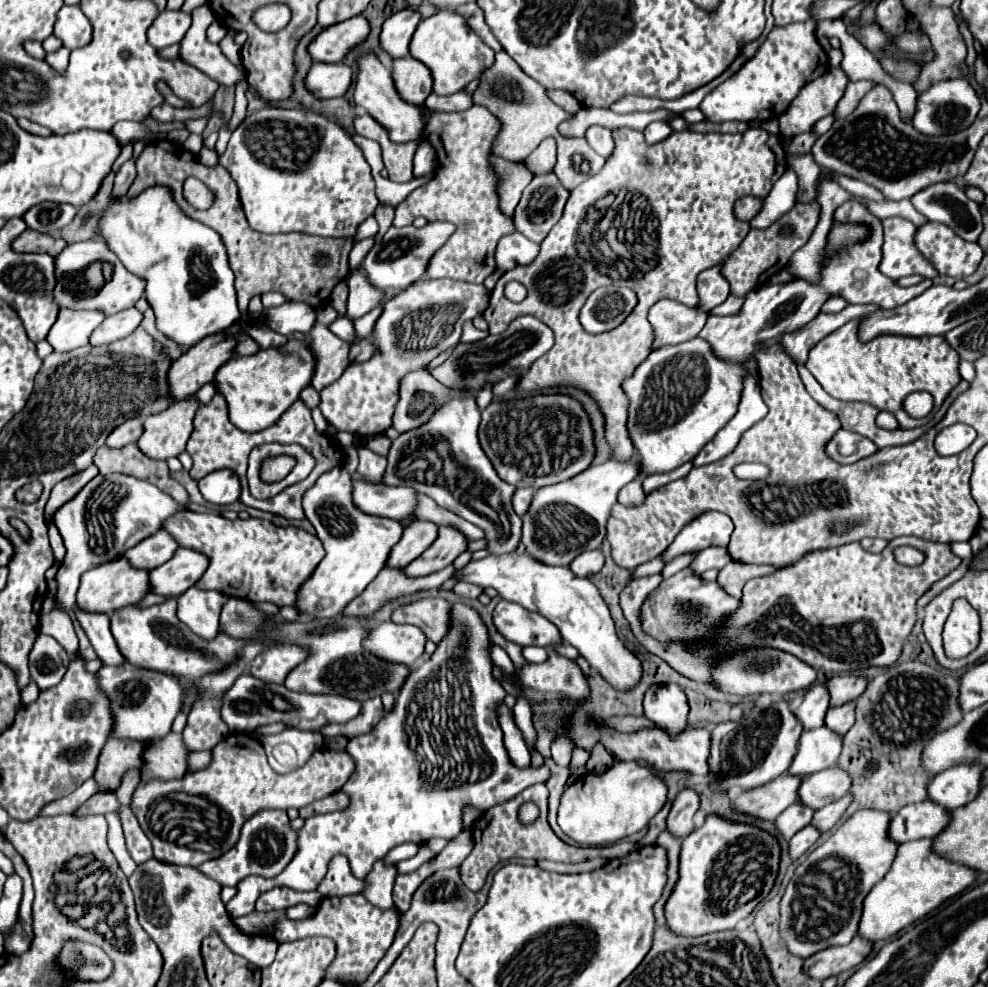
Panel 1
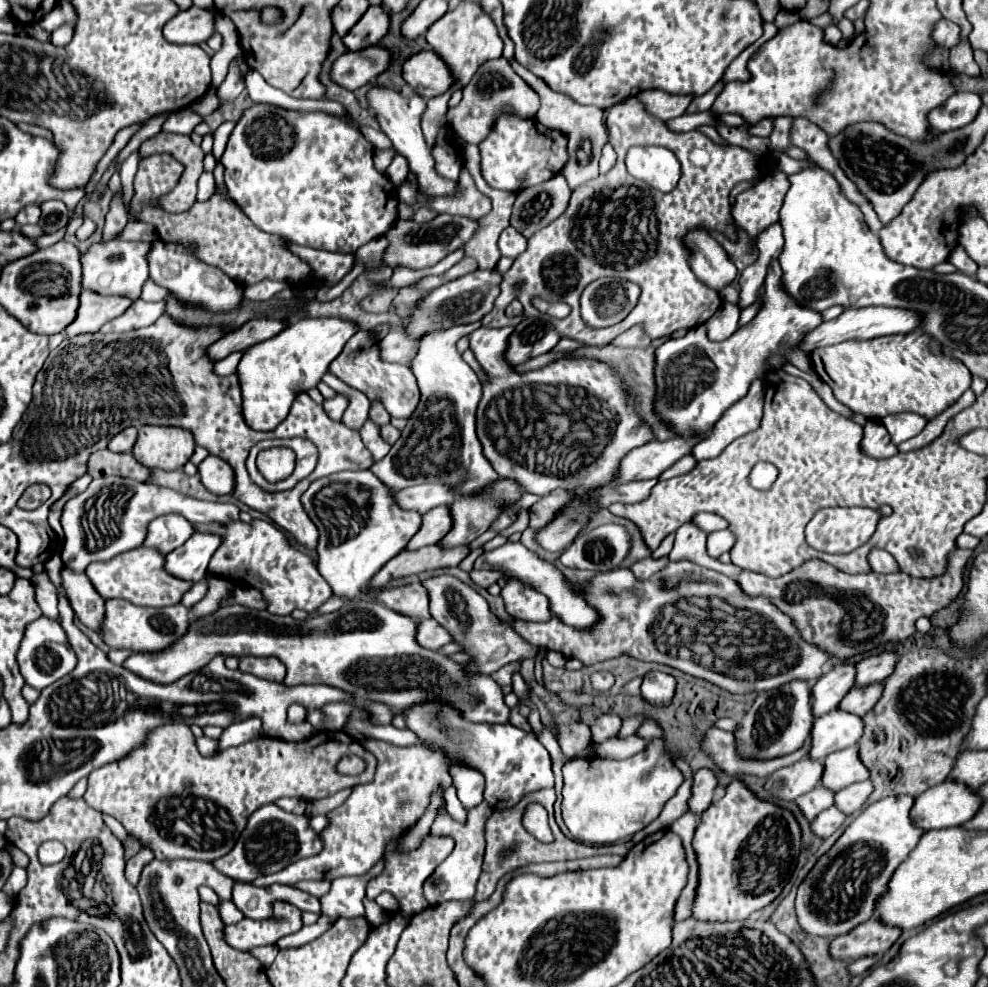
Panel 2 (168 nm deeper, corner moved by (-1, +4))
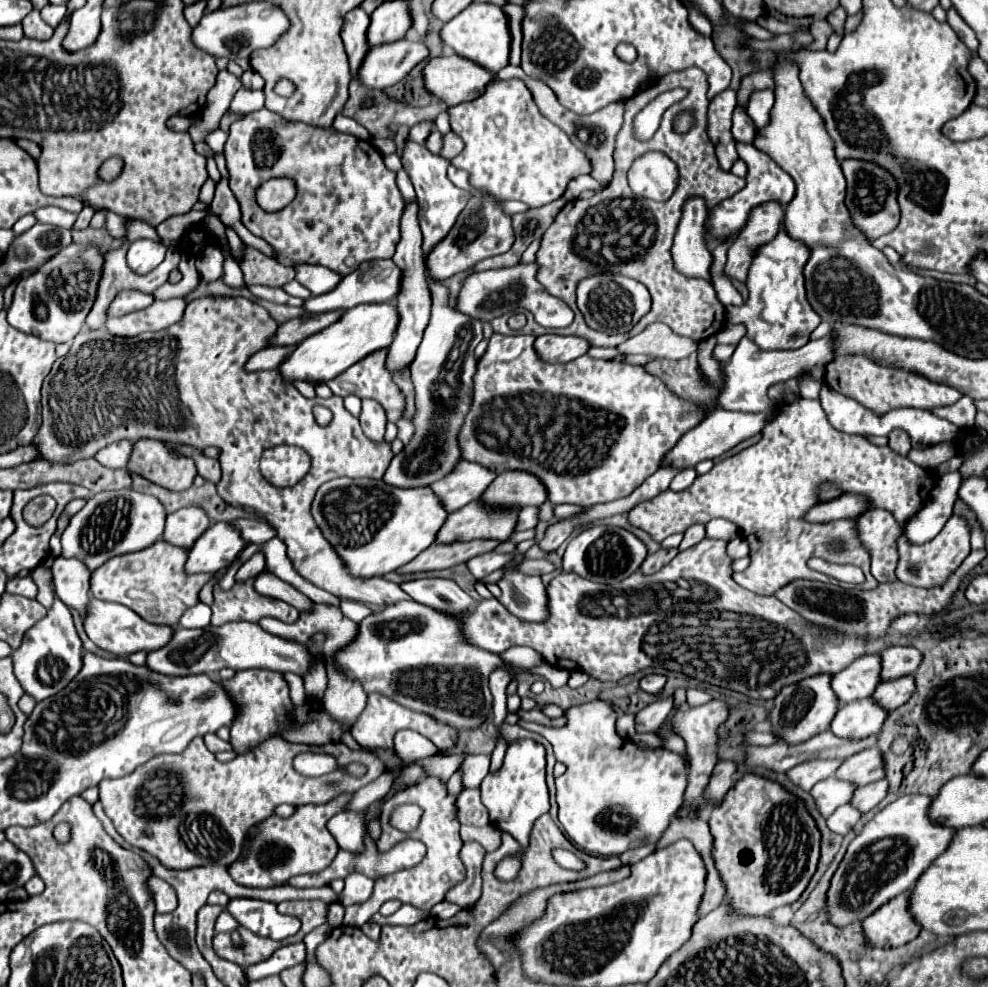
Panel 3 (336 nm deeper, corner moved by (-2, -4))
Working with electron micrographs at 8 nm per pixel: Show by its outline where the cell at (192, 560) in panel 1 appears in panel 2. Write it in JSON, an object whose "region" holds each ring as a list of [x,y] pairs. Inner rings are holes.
{"region":[[[194,533],[190,537],[190,543],[184,543],[182,547],[174,549],[170,555],[166,555],[166,571],[182,581],[198,583],[206,579],[206,569],[210,563],[210,557],[220,545],[220,537],[216,535],[204,535]]]}

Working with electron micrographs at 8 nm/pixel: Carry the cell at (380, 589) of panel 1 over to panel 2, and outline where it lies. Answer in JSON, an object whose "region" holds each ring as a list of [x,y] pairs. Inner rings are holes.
{"region":[[[438,545],[422,547],[418,551],[402,551],[374,579],[370,581],[370,591],[372,589],[382,589],[388,585],[392,579],[416,575],[422,571],[434,571],[434,569],[444,569],[444,567],[456,567],[464,557],[468,555],[468,547],[454,547],[454,549],[440,549]]]}

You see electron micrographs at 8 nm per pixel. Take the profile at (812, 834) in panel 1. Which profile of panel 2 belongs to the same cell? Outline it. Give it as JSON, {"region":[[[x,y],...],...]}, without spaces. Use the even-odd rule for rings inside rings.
{"region":[[[830,807],[830,809],[822,811],[822,813],[810,823],[810,829],[812,829],[812,833],[814,833],[816,837],[824,839],[824,837],[832,835],[832,833],[842,825],[844,819],[846,819],[846,815],[842,815],[836,807]]]}

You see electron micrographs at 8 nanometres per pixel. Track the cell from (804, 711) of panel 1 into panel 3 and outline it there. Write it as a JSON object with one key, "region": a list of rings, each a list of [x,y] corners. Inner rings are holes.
{"region":[[[863,655],[855,659],[849,667],[833,675],[831,687],[841,703],[863,699],[873,695],[881,681],[881,655]]]}

